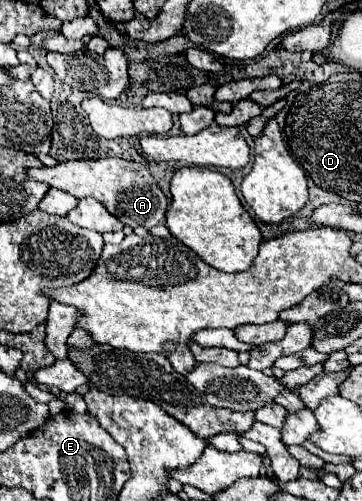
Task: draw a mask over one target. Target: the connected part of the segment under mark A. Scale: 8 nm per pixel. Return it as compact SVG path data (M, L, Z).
M97 159L97 161L65 161L57 167L41 167L41 169L29 169L29 177L41 183L47 183L49 187L61 189L71 193L77 199L95 197L101 201L109 213L113 213L121 223L129 227L145 227L153 229L157 225L165 223L167 213L167 197L155 183L151 171L145 165L139 165L135 161L127 159Z

